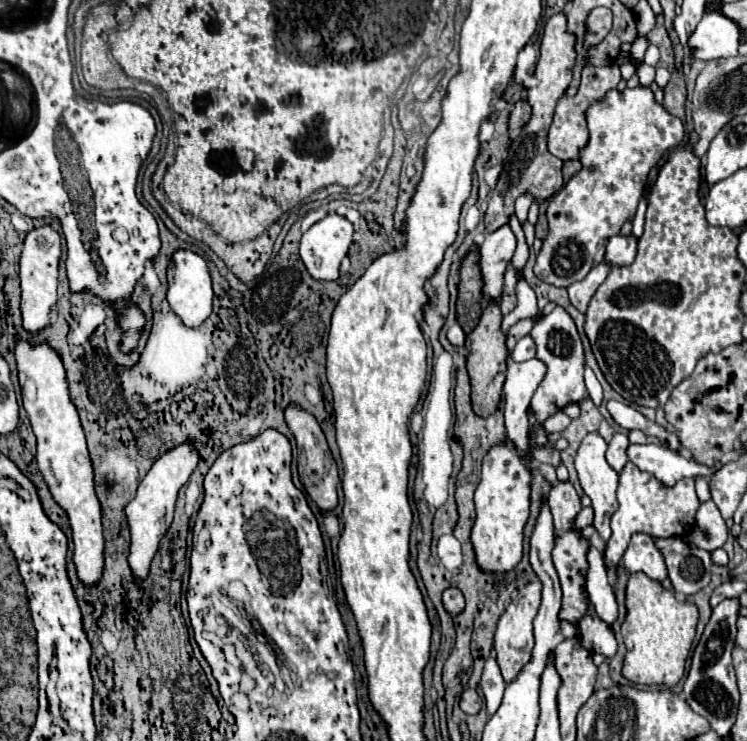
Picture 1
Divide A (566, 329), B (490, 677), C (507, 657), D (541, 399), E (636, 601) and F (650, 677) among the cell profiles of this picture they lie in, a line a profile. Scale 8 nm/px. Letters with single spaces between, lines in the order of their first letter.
A D
B
C
E F

